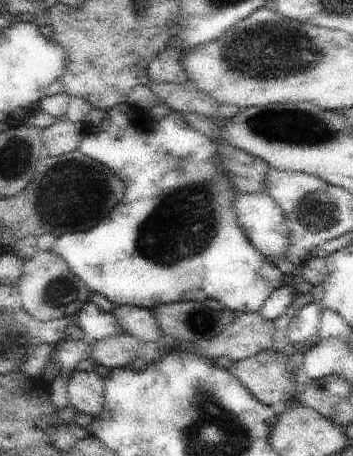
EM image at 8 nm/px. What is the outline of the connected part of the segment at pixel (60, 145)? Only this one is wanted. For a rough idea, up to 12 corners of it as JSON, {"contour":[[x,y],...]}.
{"contour":[[57,119],[43,131],[48,155],[78,149],[86,124]]}

